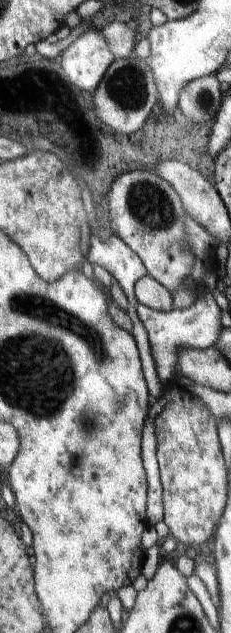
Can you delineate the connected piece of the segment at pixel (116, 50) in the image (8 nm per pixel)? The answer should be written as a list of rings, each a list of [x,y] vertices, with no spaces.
[[[113,21],[108,23],[101,34],[112,50],[115,59],[129,59],[134,54],[134,47],[139,35],[133,23]]]

